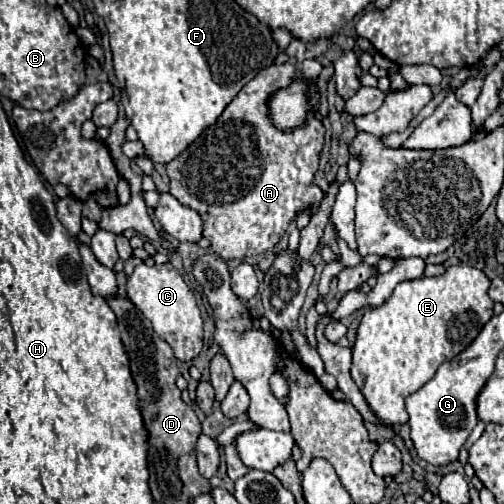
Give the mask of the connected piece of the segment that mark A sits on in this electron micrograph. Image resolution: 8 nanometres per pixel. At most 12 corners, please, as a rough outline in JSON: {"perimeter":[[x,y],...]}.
{"perimeter":[[297,64],[249,80],[181,156],[169,192],[223,260],[257,256],[299,212],[325,126],[277,130],[269,96]]}

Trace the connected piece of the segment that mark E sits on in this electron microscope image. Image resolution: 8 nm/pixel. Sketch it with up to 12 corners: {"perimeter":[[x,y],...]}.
{"perimeter":[[469,266],[401,282],[357,328],[351,378],[373,414],[405,398],[493,316]]}

